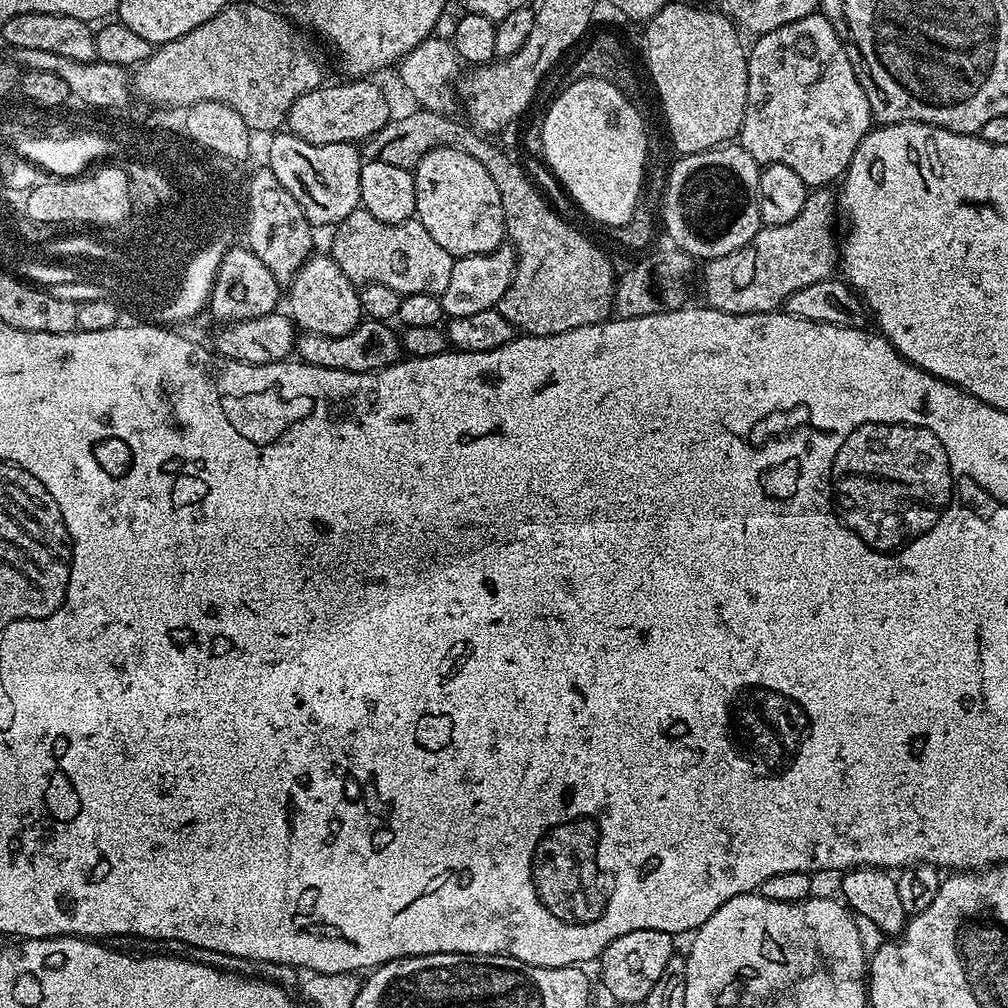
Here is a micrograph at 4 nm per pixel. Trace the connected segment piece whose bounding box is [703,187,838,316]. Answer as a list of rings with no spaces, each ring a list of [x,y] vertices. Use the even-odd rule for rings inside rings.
[[[827,187],[809,191],[806,206],[798,218],[782,226],[761,227],[745,248],[714,258],[703,265],[704,300],[709,308],[744,316],[748,312],[774,312],[787,305],[794,290],[814,286],[838,268],[838,236],[832,233],[832,219],[838,216],[838,200]]]

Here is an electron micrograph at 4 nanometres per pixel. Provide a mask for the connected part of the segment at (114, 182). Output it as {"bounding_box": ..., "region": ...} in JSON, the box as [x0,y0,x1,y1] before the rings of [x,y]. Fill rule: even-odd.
{"bounding_box":[27,166,128,226],"region":[[[100,166],[95,169],[97,177],[94,180],[77,181],[75,178],[52,178],[49,184],[40,184],[33,187],[27,194],[32,198],[32,216],[42,220],[96,220],[105,226],[119,226],[121,216],[124,216],[125,208],[128,208],[127,188],[125,188],[125,176],[120,172],[111,170],[108,166]]]}

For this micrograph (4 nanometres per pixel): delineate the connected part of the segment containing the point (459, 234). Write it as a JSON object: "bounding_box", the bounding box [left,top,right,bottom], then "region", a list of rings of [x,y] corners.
{"bounding_box":[415,148,505,258],"region":[[[435,148],[416,163],[415,219],[454,258],[486,254],[505,243],[502,198],[494,178],[470,154],[457,148]]]}

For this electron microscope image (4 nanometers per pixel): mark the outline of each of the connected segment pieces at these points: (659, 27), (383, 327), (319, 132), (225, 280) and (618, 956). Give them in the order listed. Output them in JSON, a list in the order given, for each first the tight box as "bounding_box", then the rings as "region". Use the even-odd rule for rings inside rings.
[{"bounding_box":[644,2,748,153],"region":[[[670,2],[654,13],[645,28],[648,29],[644,32],[644,60],[648,63],[652,84],[660,95],[668,136],[677,153],[705,152],[735,141],[746,110],[748,85],[748,54],[746,44],[740,41],[737,25],[723,11],[711,12],[708,8],[695,8],[692,4]]]},{"bounding_box":[294,318,402,372],"region":[[[364,318],[357,328],[350,330],[350,334],[342,334],[338,338],[309,332],[297,335],[294,352],[303,363],[330,370],[378,372],[381,368],[388,368],[402,359],[402,340],[398,332],[385,321]]]},{"bounding_box":[287,78,394,144],"region":[[[352,78],[347,82],[328,82],[298,97],[288,111],[287,131],[311,144],[356,144],[378,134],[394,116],[383,90],[368,78]]]},{"bounding_box":[208,246,282,322],"region":[[[247,246],[229,247],[228,253],[222,258],[222,266],[218,266],[218,278],[212,287],[212,297],[208,299],[208,308],[216,322],[231,322],[234,320],[249,320],[250,318],[262,318],[266,314],[277,311],[282,304],[282,285],[276,281],[274,274],[266,270],[266,265],[258,259]]]},{"bounding_box":[598,930,674,1006],"region":[[[630,930],[630,934],[622,934],[622,938],[614,938],[610,946],[598,957],[600,964],[600,980],[604,988],[616,1000],[624,1004],[639,1006],[654,990],[654,982],[662,978],[662,970],[666,970],[666,962],[674,954],[672,948],[673,933],[662,930]]]}]

